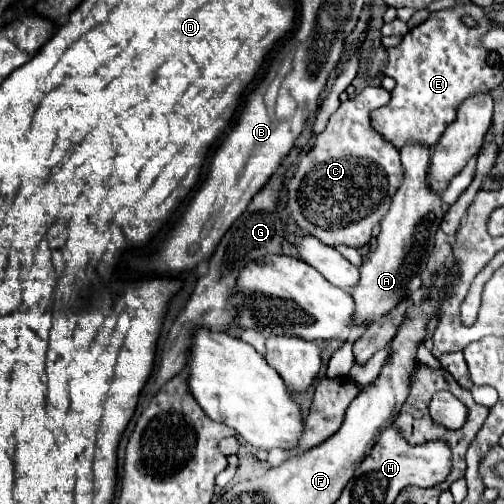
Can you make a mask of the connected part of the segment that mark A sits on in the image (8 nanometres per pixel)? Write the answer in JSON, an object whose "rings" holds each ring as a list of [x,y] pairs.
{"rings":[[[410,143],[400,149],[404,177],[398,191],[392,197],[392,205],[380,223],[380,235],[374,247],[370,247],[364,263],[360,265],[360,281],[350,287],[350,295],[356,303],[350,327],[374,323],[390,313],[400,301],[410,295],[410,279],[420,275],[434,249],[434,235],[444,217],[442,199],[428,187],[428,167],[432,147]]]}

